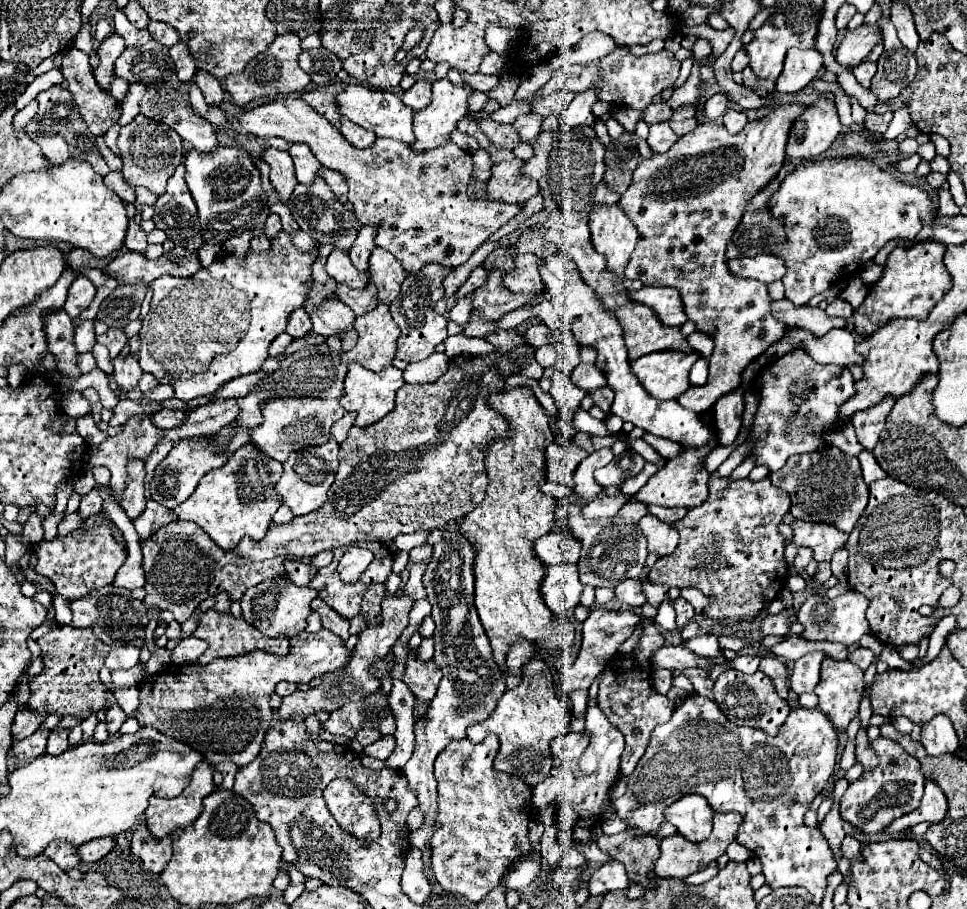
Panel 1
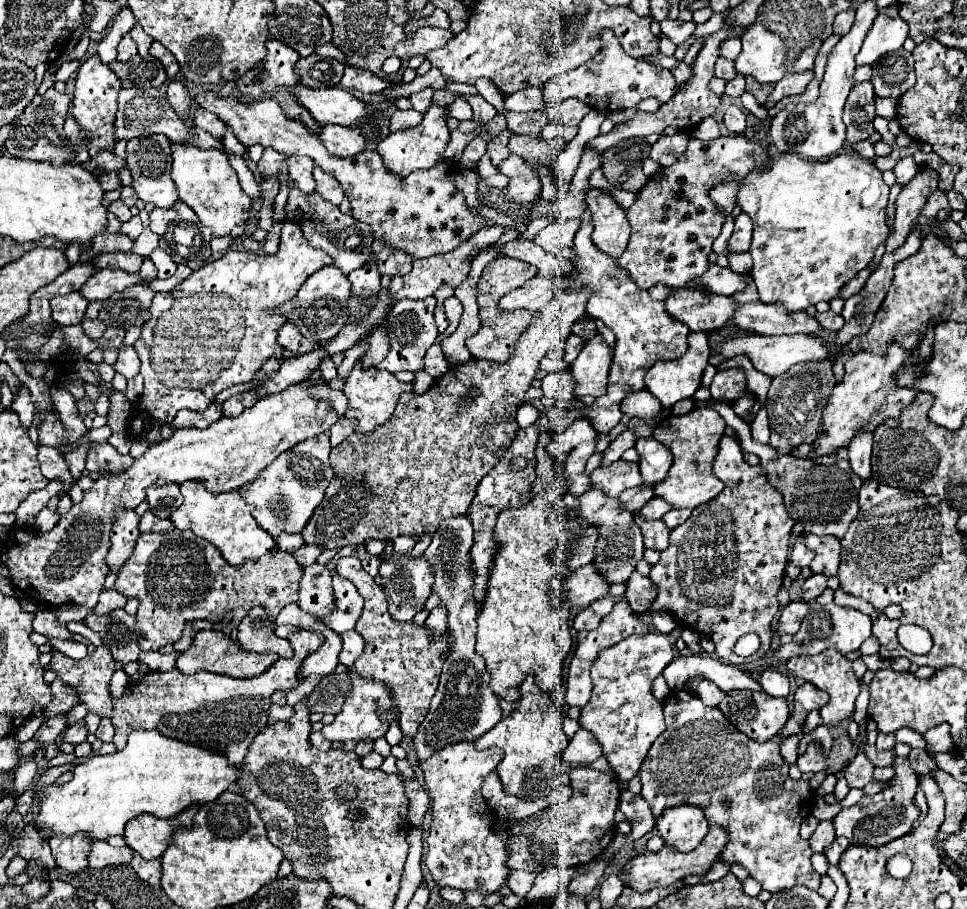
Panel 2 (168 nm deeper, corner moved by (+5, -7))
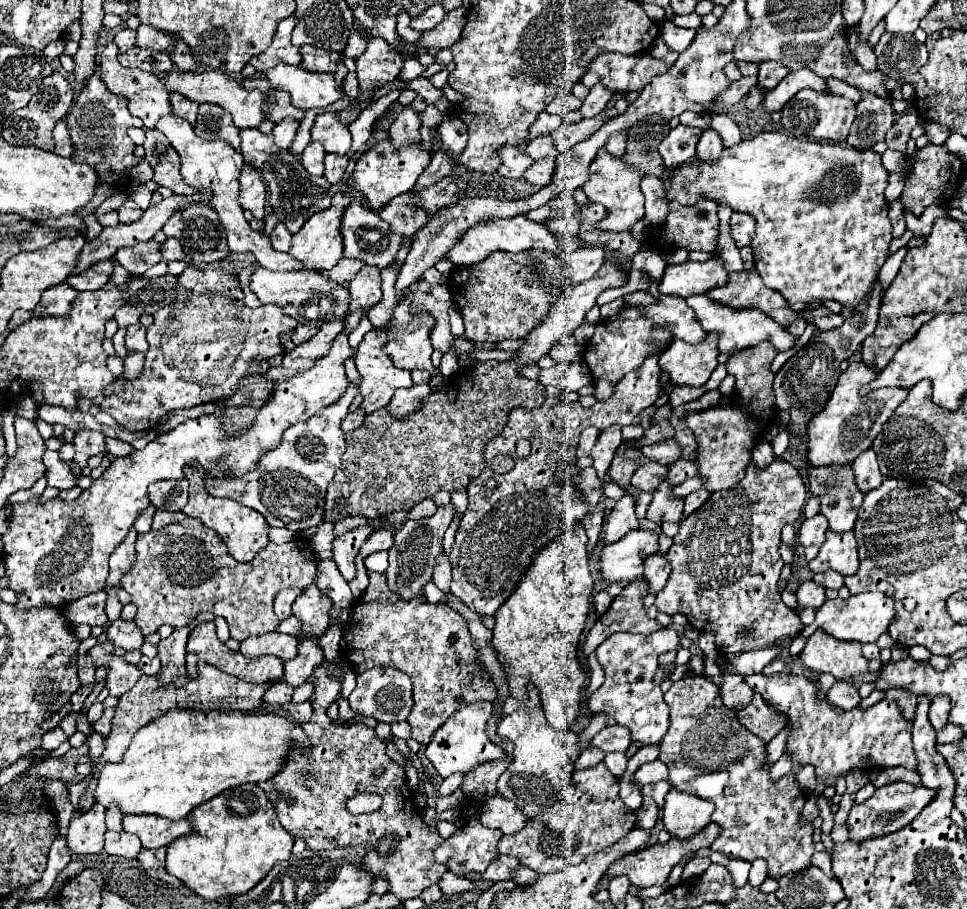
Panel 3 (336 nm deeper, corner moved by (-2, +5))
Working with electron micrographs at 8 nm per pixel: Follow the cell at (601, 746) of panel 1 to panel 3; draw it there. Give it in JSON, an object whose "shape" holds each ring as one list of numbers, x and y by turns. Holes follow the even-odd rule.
{"shape":[[599,762,593,768,575,772,575,792,571,798,559,800,555,808,549,806,543,814,527,820,521,832,503,836,499,840,499,854,517,856,523,866,539,874,549,874,579,864,585,856,615,844,633,826,635,814,619,798,619,780]]}

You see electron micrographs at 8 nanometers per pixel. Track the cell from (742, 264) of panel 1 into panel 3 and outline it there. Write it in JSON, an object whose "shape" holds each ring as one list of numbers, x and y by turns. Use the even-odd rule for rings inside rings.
{"shape":[[715,256,707,262,685,262,667,266,659,284,659,292,687,298,727,284,729,276,731,274,725,270,725,262]]}

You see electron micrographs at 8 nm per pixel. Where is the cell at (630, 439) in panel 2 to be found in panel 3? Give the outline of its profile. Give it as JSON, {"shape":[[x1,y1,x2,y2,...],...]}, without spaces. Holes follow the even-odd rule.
{"shape":[[665,404,665,406,659,406,653,414,653,422,651,426,645,430,645,434,641,438,635,440,635,444,639,444,639,448,647,446,647,444,655,444,655,442,663,442,667,438,671,438,675,434,675,430,669,426,669,412,671,408]]}

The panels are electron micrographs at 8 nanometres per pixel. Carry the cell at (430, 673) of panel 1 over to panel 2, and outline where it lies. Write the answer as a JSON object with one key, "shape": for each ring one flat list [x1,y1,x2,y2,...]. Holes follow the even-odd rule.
{"shape":[[340,558,338,560,338,574,342,578,350,578,358,592,364,598,364,610,356,624,356,632,364,638,364,652,360,658,356,658,354,668,360,676,370,680,382,680,392,690,398,708,400,708,400,730,406,738,414,738,418,726,428,714,430,700,438,688,442,664,450,652,450,638,448,634,432,636,432,632,426,626,418,626,414,622,396,622,388,614,386,594,382,586,374,582,372,576,368,576,360,560,356,558]]}

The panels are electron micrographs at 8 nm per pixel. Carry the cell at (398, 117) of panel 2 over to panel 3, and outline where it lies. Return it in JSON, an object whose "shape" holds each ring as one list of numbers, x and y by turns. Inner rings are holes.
{"shape":[[405,106,389,128,395,148,419,140,419,128,421,128,421,112,417,112,413,106]]}

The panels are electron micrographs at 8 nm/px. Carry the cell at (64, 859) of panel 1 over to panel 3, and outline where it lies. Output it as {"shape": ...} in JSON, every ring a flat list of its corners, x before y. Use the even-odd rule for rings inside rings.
{"shape":[[93,804,87,812,79,812,69,822,67,846,73,854,99,854,105,836,105,808]]}

